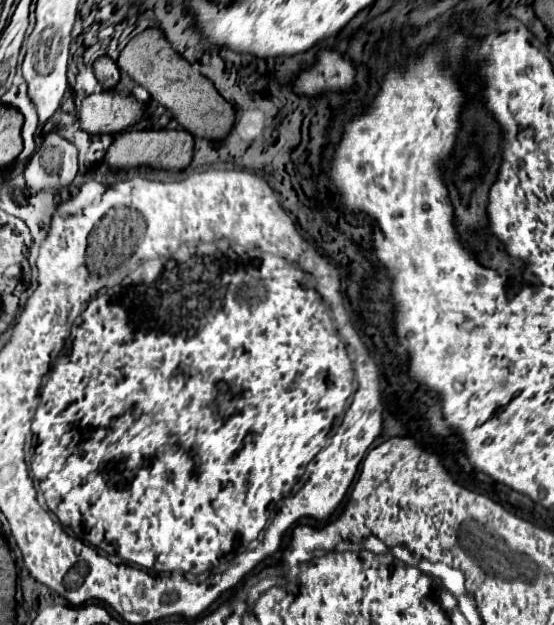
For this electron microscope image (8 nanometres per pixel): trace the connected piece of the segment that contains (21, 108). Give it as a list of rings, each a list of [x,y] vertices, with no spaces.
[[[22,47],[18,56],[18,68],[12,87],[1,98],[1,102],[8,106],[16,108],[21,114],[24,114],[26,122],[22,128],[22,138],[24,138],[24,150],[18,156],[18,162],[26,162],[32,152],[34,152],[34,132],[38,126],[38,115],[35,106],[27,95],[27,84],[22,76],[20,61],[24,60],[26,49]]]

